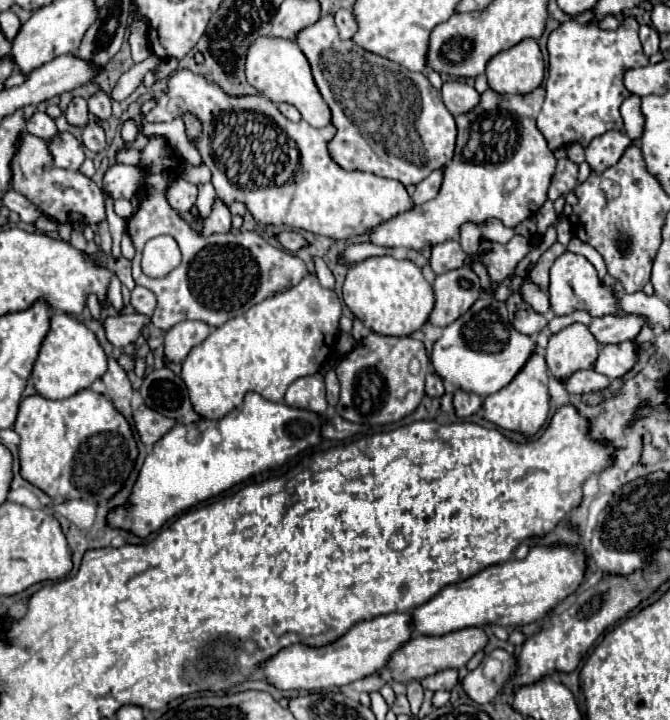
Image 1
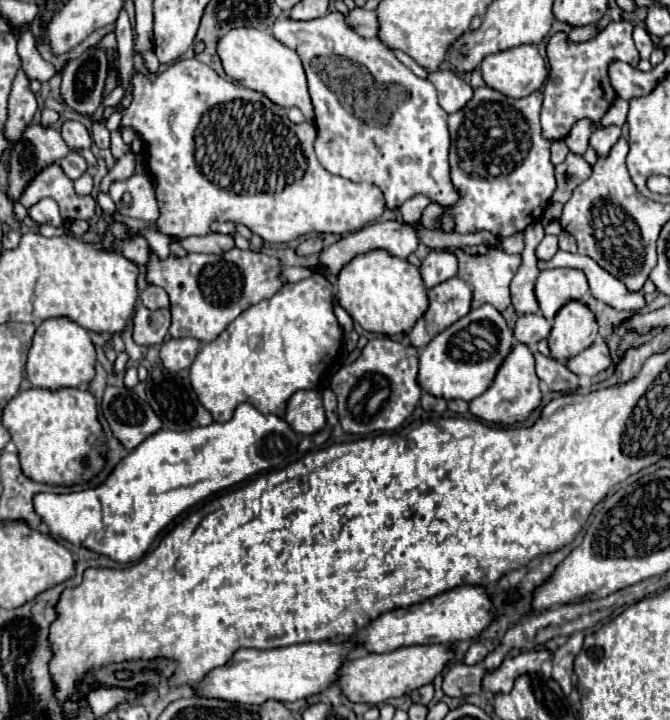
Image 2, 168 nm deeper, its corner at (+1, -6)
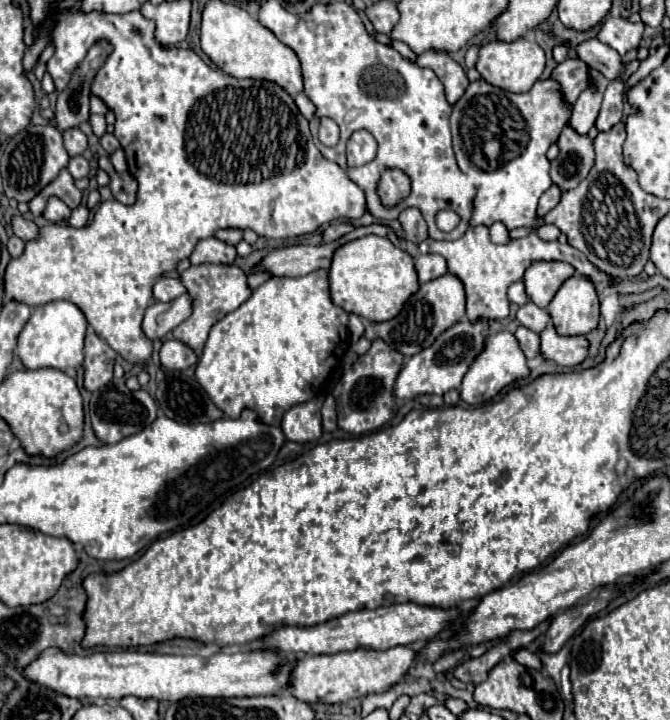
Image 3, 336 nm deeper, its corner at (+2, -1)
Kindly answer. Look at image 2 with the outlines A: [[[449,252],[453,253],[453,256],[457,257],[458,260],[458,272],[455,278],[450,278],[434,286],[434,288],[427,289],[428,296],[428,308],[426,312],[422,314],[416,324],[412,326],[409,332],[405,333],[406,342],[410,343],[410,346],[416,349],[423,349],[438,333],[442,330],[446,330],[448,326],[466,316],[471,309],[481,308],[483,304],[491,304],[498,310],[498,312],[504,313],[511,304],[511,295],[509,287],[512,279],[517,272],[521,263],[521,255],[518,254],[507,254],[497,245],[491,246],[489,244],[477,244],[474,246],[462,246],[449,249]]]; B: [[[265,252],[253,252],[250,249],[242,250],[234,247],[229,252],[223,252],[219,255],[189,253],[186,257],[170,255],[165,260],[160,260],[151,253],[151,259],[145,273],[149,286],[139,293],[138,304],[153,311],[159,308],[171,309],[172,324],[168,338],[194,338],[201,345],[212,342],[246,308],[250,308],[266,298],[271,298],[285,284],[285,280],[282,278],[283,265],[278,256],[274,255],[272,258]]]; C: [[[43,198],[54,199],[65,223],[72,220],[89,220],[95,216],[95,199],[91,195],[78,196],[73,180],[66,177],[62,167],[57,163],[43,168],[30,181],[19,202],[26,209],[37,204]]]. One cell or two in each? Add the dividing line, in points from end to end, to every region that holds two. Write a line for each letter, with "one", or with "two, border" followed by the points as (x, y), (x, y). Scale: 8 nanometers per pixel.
A: two, border (456, 275), (461, 277), (470, 286), (471, 308)
B: two, border (149, 285), (159, 285), (166, 292), (169, 307)
C: one

